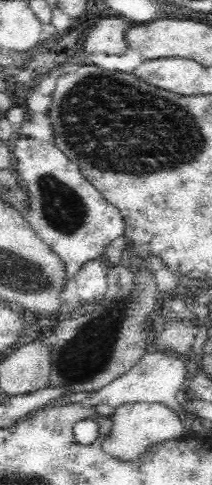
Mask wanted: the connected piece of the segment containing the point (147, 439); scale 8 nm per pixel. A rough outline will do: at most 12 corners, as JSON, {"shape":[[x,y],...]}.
{"shape":[[165,403],[114,408],[109,456],[130,461],[151,443],[186,436]]}

